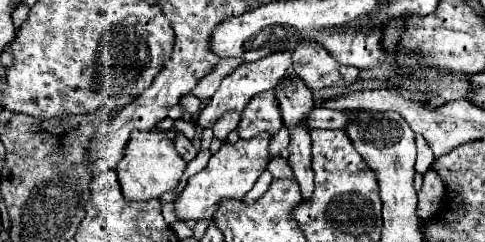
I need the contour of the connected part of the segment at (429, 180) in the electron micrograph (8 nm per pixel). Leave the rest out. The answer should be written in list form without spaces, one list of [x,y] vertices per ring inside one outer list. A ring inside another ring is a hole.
[[[430,169],[424,175],[424,187],[418,193],[418,219],[426,221],[432,215],[438,213],[442,199],[444,199],[444,185],[440,181],[440,177],[436,177],[436,173]]]

